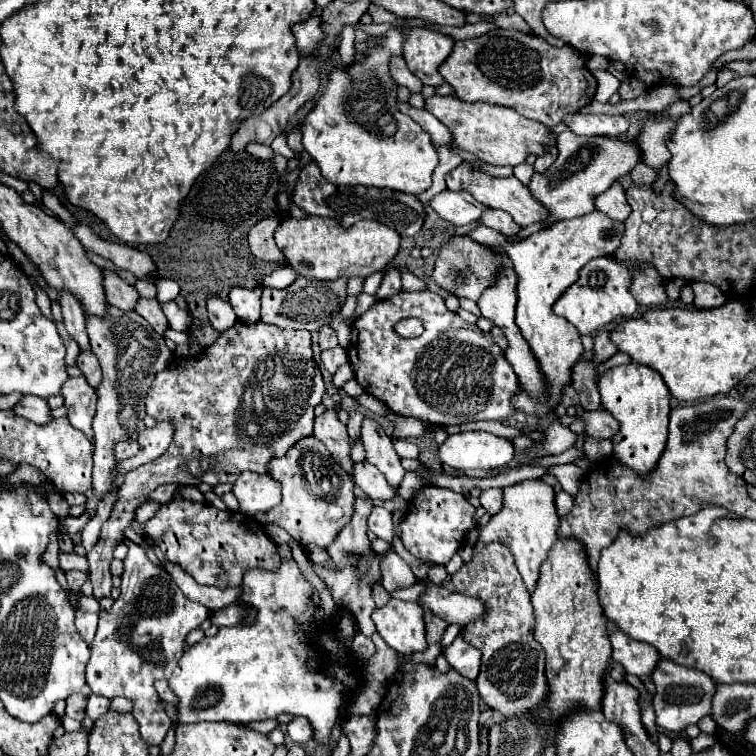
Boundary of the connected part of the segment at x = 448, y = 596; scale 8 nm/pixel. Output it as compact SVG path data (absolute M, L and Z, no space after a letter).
M423 580L427 586L419 600L429 606L429 610L443 618L445 622L457 622L459 626L465 626L477 618L483 616L485 606L471 596L461 596L457 592L449 592L445 586L437 586L431 580Z

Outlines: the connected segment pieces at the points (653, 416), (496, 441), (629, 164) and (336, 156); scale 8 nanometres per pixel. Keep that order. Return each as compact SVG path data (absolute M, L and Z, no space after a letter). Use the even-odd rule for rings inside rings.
M623 364L603 374L599 380L599 394L601 408L619 422L619 432L611 438L615 460L631 468L641 478L649 478L667 444L671 394L663 378L647 366Z
M459 432L439 446L439 458L459 470L489 470L509 466L515 458L515 448L511 440L489 432Z
M565 130L557 136L557 150L559 156L555 166L549 168L549 174L535 174L529 182L529 186L535 186L537 200L551 212L549 222L591 214L595 210L595 198L643 162L639 146L617 136L577 136L571 130Z
M389 30L383 36L369 42L369 50L355 54L353 64L337 66L329 72L323 94L309 108L305 118L299 122L303 134L303 148L321 168L323 176L337 186L375 186L389 188L397 192L421 194L431 186L431 174L439 162L437 150L431 144L431 136L417 126L407 114L397 110L397 90L399 84L389 72L389 62L393 56L403 56L405 32Z

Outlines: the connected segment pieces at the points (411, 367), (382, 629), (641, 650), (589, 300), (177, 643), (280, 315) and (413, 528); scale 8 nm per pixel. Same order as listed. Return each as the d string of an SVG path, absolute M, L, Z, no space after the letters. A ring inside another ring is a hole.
M431 290L397 292L391 298L379 300L353 322L351 330L353 338L347 348L347 356L355 370L357 384L395 414L415 416L433 426L449 426L475 420L505 420L517 412L511 398L519 392L519 380L501 348L491 340L491 334L479 330L475 324L467 324L457 312L447 310L443 296ZM407 318L419 318L425 332L417 338L399 336L395 332L395 324Z
M389 600L373 612L373 622L383 640L399 654L423 652L427 648L423 608L417 602Z
M613 630L609 634L609 640L613 646L613 656L611 656L613 662L619 662L627 670L627 674L633 674L639 678L649 676L661 660L661 656L653 646L637 642L621 630Z
M593 258L591 262L587 262L581 268L579 280L573 286L569 286L565 290L565 294L553 304L553 312L557 316L563 316L565 320L569 320L581 336L593 334L619 316L631 318L635 314L637 302L629 294L627 286L629 286L629 274L623 266L619 266L607 258Z
M129 548L121 580L123 580L121 594L115 600L113 608L109 612L99 614L99 628L97 628L95 640L91 644L91 660L89 660L87 672L85 672L87 686L91 688L93 694L99 694L105 698L123 696L123 698L131 700L133 702L131 714L139 724L141 738L145 738L147 744L159 746L163 742L167 730L171 728L171 720L165 714L153 684L163 678L167 680L173 674L181 654L185 652L185 636L193 628L199 628L205 618L209 618L209 608L205 608L199 602L187 600L183 596L183 592L177 588L177 584L169 578L169 574L163 568L153 566L141 548Z
M299 276L289 288L283 288L283 290L263 288L261 322L275 324L279 328L313 332L329 324L339 314L345 298L347 298L347 280L345 278L339 278L337 282L321 282L321 280Z
M425 486L417 498L409 502L409 512L401 522L401 540L403 546L419 560L431 560L435 564L447 564L451 556L463 546L467 532L475 526L473 524L475 508L467 502L463 494L457 494L447 488L439 486ZM421 510L435 510L435 516L421 516Z

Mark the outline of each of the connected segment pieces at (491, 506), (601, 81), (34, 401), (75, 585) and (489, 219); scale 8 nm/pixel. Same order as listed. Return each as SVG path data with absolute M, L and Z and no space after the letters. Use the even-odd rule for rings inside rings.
M499 488L483 490L481 496L479 496L479 500L481 500L481 506L483 506L491 516L495 516L495 514L499 514L499 512L503 510L503 490L499 490Z
M595 72L597 78L597 92L595 92L595 100L599 102L609 102L609 98L619 90L621 80L617 80L611 72Z
M23 396L21 402L13 408L13 412L17 416L23 416L23 418L35 422L35 424L49 424L49 422L53 422L51 408L49 408L47 400L43 400L43 398Z
M71 570L71 572L65 572L65 576L67 576L69 588L71 588L73 592L81 592L81 586L83 586L87 574L85 574L85 572L77 572L77 570Z
M487 210L485 212L485 218L481 218L481 224L501 232L503 236L509 236L509 238L517 238L517 234L521 232L521 226L517 226L509 214L501 212L501 210Z

